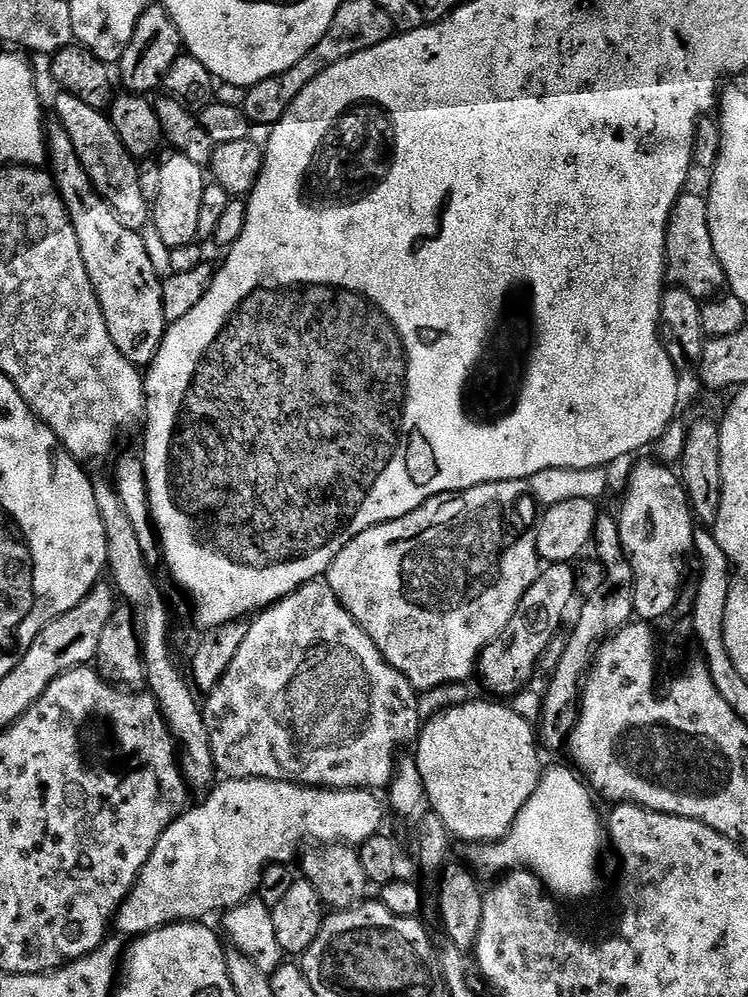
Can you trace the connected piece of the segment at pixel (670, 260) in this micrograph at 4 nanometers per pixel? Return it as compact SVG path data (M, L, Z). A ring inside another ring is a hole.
M688 190L676 200L668 216L664 254L667 260L667 279L675 287L694 294L696 300L707 302L725 287L722 262L718 262L718 254L714 254L714 242L710 238L708 201L703 195L695 196L692 190Z

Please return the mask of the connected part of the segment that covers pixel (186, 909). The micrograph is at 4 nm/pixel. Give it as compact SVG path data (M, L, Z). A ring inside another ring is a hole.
M224 778L205 796L208 797L201 804L193 803L181 812L162 838L158 838L158 846L154 846L146 866L142 866L132 892L116 911L114 928L121 932L117 932L121 937L145 936L150 930L158 930L167 924L178 924L182 920L200 922L208 918L204 916L211 912L237 908L259 889L260 875L270 865L291 865L291 860L293 863L297 859L305 842L359 846L381 831L380 823L386 813L385 805L381 797L380 800L376 797L379 795L375 791L363 788L313 788L306 784L291 784L289 780Z

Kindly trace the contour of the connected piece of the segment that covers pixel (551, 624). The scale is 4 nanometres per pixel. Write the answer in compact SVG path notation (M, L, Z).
M569 563L549 564L542 571L533 586L523 596L515 616L507 623L506 629L484 648L477 661L479 676L496 694L512 696L522 690L547 647L559 633L559 626L573 600L576 598L576 571Z

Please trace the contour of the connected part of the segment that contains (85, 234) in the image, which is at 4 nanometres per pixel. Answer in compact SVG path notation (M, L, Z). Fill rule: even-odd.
M59 122L49 123L46 128L46 164L70 214L74 234L78 234L82 262L86 262L114 346L136 367L151 365L160 351L168 323L162 311L163 281L150 262L150 254L146 254L144 240L138 232L122 226L118 214L96 193L94 182L90 182L82 162L78 162L74 142L70 142Z

